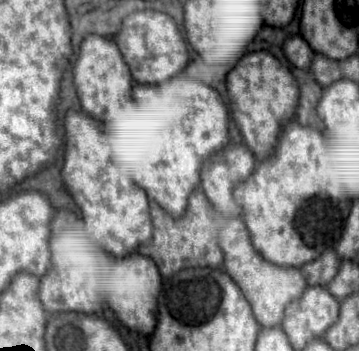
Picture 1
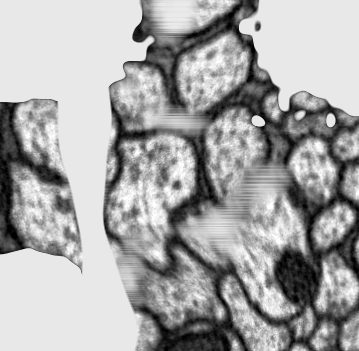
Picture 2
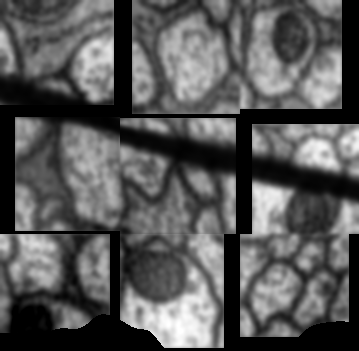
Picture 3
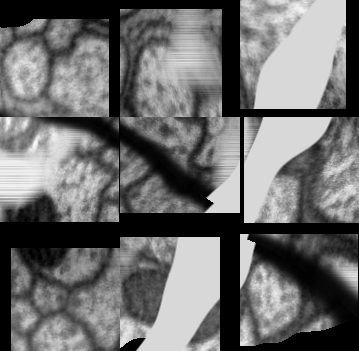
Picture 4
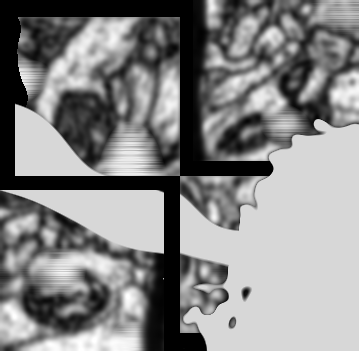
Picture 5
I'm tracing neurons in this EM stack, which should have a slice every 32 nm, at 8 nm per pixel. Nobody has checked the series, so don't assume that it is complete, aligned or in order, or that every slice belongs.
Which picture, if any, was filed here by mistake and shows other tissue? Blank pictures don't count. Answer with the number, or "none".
5

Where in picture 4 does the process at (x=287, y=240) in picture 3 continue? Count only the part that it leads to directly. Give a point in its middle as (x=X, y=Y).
(x=49, y=299)

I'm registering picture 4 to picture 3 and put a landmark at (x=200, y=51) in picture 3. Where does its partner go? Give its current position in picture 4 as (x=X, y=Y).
(x=84, y=73)

